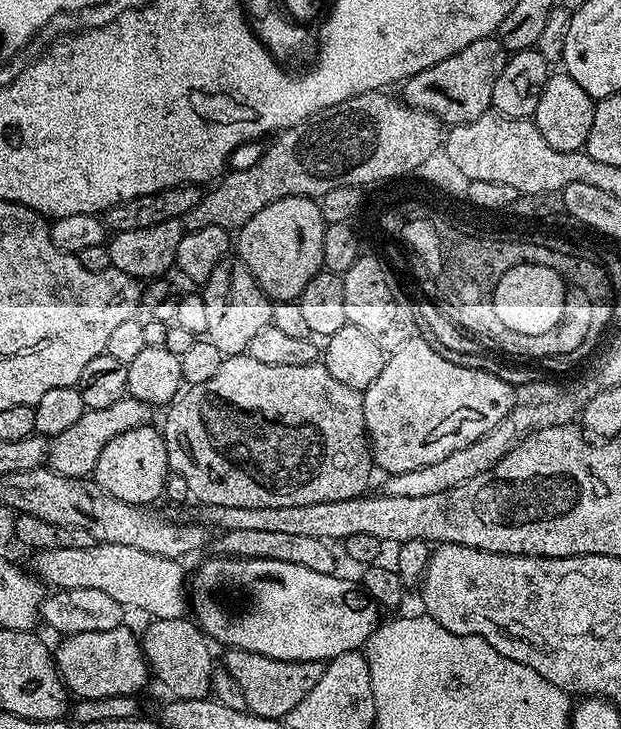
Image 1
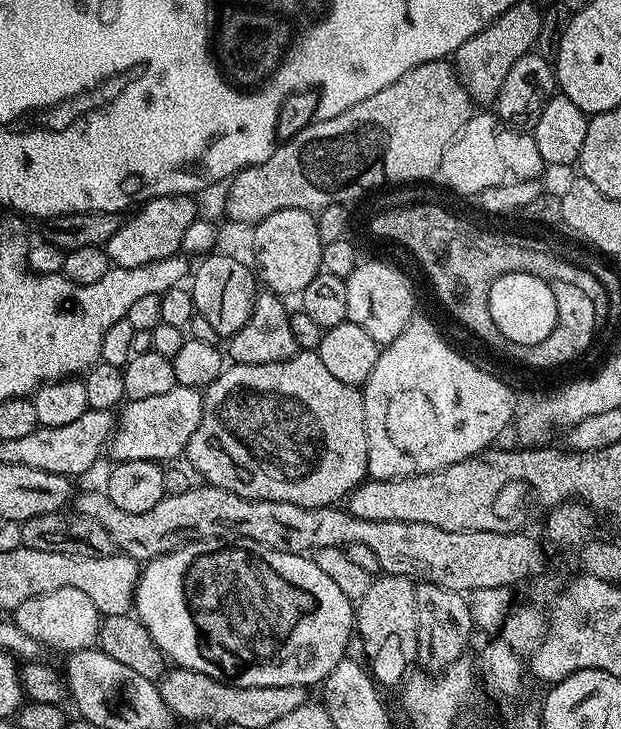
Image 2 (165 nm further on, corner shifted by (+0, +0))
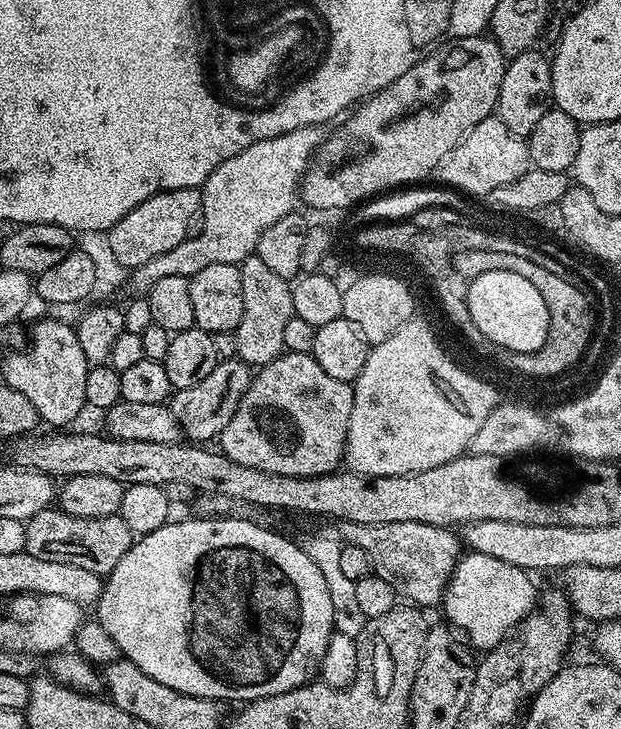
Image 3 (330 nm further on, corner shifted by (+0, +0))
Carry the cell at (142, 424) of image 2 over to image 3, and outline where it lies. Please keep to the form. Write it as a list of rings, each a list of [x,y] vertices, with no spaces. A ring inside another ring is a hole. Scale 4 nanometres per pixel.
[[[224,358],[216,363],[214,370],[210,370],[210,374],[206,374],[206,378],[202,378],[202,382],[198,382],[198,386],[179,389],[173,395],[170,401],[172,413],[180,424],[181,433],[189,441],[215,441],[219,437],[220,431],[226,426],[226,422],[230,422],[230,418],[234,418],[234,410],[238,410],[246,390],[251,386],[253,369],[239,358],[231,359]]]

